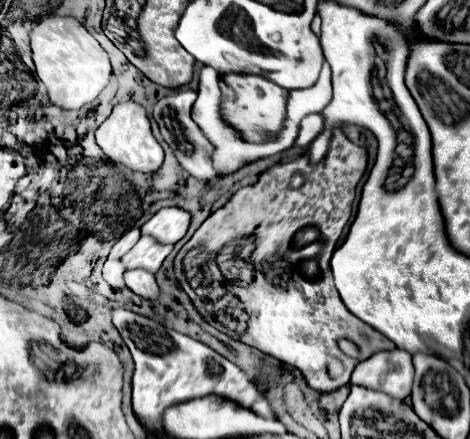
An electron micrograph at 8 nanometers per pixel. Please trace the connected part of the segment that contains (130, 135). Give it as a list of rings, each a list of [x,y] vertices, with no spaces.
[[[136,102],[116,104],[112,114],[96,130],[96,142],[112,162],[124,164],[134,172],[156,172],[164,162],[164,150],[152,136],[146,110]]]

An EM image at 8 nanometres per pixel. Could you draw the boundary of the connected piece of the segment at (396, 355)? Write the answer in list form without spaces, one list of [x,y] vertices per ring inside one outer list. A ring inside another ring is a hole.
[[[402,350],[380,352],[372,358],[360,362],[350,378],[350,384],[358,384],[372,390],[382,390],[384,394],[404,400],[412,392],[414,366],[412,356]]]

